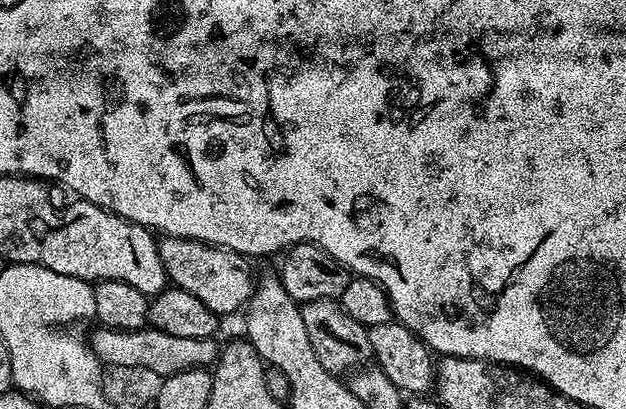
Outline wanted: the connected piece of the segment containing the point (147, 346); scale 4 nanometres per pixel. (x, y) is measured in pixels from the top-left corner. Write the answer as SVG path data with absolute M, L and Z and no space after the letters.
M146 325L140 331L120 331L103 326L98 326L96 330L87 335L87 342L98 361L109 369L117 366L146 366L152 372L168 377L196 367L208 368L216 364L219 354L216 338L174 337L152 325Z

